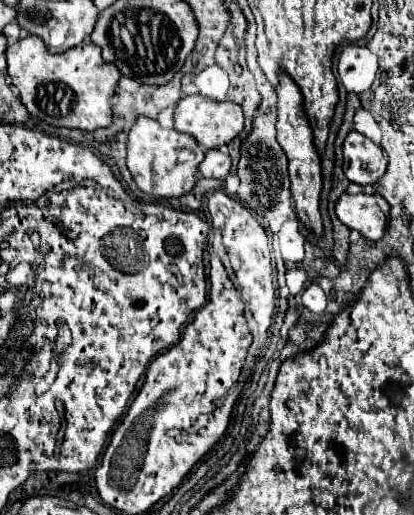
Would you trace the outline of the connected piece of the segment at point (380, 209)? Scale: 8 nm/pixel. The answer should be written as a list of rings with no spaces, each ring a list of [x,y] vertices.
[[[342,194],[336,202],[336,216],[350,230],[358,230],[368,240],[380,240],[386,232],[390,206],[380,194]]]

